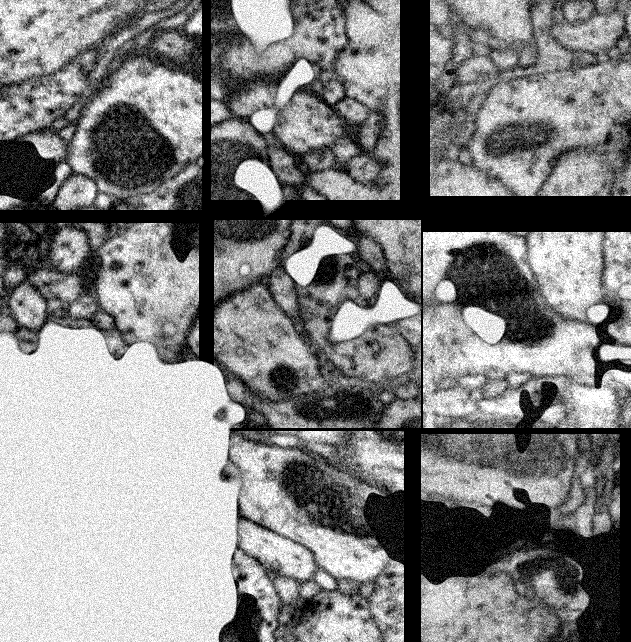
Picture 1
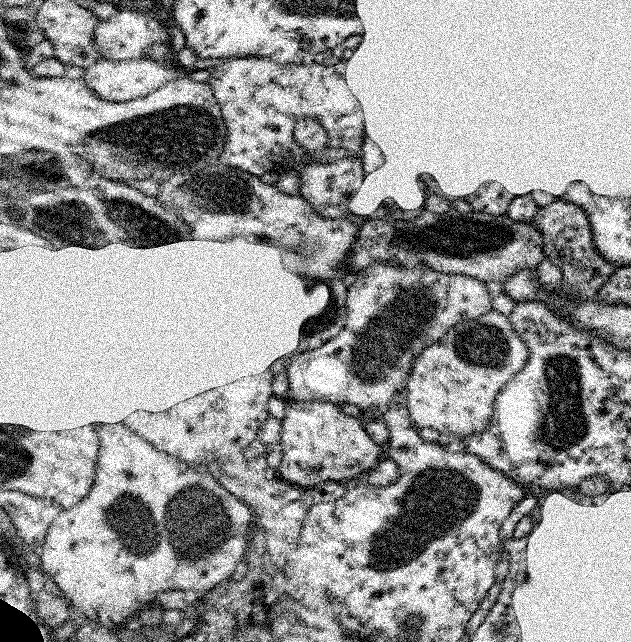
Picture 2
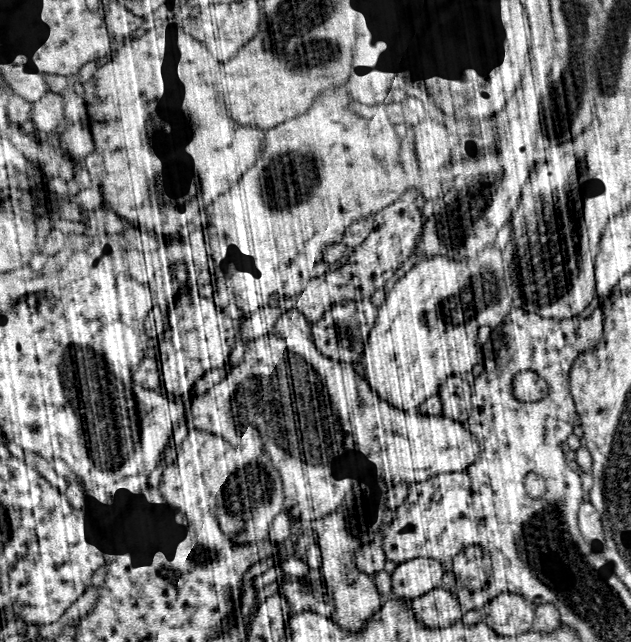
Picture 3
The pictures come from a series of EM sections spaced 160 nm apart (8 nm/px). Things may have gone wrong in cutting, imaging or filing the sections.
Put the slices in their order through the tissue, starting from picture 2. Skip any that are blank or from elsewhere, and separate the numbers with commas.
2, 3, 1

